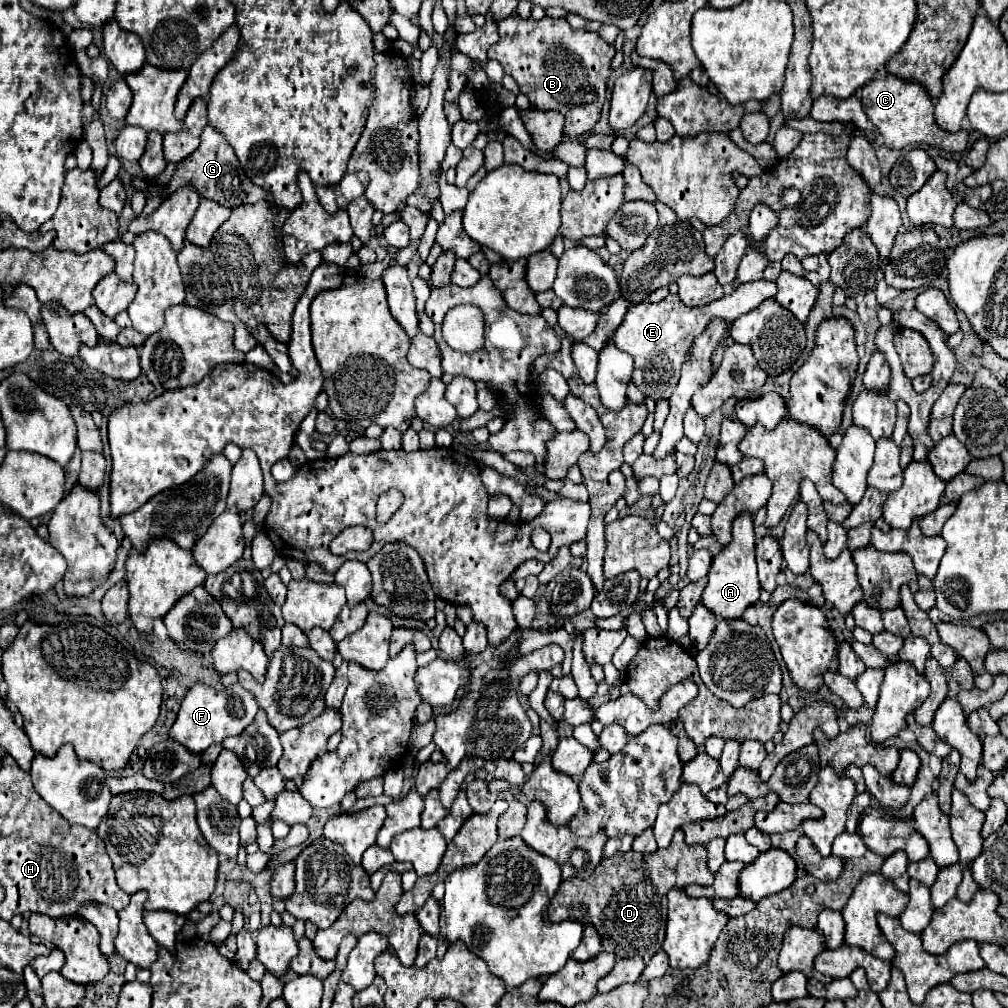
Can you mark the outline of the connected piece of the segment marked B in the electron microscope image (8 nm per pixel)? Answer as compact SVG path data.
M511 15L499 23L501 39L489 47L487 57L501 63L503 71L515 79L521 93L529 97L531 105L539 111L559 111L565 117L565 135L569 139L579 139L593 125L599 121L599 113L605 101L607 79L611 77L611 59L615 55L615 45L605 43L597 33L585 29L573 29L567 19L543 17L541 21L535 19L521 19L519 15Z

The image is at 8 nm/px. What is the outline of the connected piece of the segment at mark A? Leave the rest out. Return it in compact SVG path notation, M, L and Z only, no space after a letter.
M745 513L733 521L733 539L723 551L713 557L713 565L709 571L709 583L703 591L701 603L715 615L725 621L741 619L743 611L759 601L761 585L757 579L757 563L755 563L755 533L753 519Z

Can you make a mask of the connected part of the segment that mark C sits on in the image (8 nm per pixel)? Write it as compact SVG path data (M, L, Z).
M887 75L887 79L873 79L863 87L863 111L871 119L871 123L879 129L883 143L889 149L905 149L913 145L929 145L939 147L949 153L959 153L967 149L967 133L947 133L935 125L933 119L933 101L927 91L919 83L909 83L897 79L895 75Z

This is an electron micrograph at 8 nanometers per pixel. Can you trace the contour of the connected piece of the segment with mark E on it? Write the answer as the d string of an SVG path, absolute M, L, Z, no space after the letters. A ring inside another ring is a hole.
M747 247L737 271L737 281L743 285L739 285L735 291L721 297L719 301L709 303L707 307L687 307L681 303L677 295L667 295L667 299L663 299L661 303L641 301L627 311L621 327L613 337L613 343L617 349L627 351L635 359L633 381L645 397L653 397L655 401L671 397L679 381L681 367L691 351L691 341L695 341L695 337L699 337L713 319L737 319L739 315L757 309L761 301L775 295L775 283L757 281L763 279L763 269L767 265L769 261L761 251ZM747 281L757 281L757 283L747 283Z

